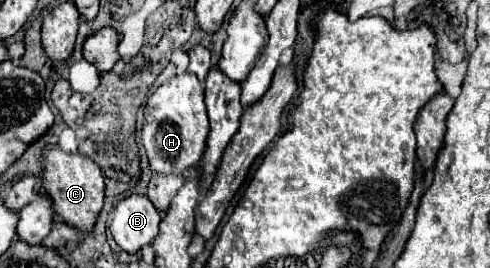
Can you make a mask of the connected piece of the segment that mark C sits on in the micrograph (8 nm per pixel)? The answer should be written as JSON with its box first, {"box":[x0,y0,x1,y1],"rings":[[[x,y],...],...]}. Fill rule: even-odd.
{"box":[43,145,105,233],"rings":[[[57,145],[43,149],[43,187],[55,201],[55,211],[69,227],[91,233],[105,201],[105,181],[101,169],[83,155],[71,155]]]}

